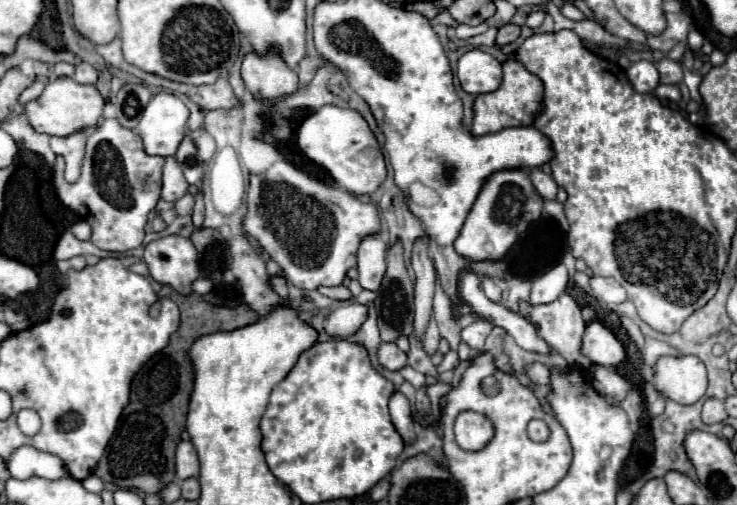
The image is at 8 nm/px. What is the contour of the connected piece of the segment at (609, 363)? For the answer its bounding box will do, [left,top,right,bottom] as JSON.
[584,320,626,368]

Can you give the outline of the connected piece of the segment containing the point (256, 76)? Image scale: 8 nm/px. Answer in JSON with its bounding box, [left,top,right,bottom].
[242,50,298,98]

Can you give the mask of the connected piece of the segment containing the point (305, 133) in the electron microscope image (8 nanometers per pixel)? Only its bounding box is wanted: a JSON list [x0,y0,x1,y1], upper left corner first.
[296,106,386,196]

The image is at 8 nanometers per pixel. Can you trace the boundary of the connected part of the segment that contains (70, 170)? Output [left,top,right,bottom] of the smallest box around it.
[50,130,86,182]

